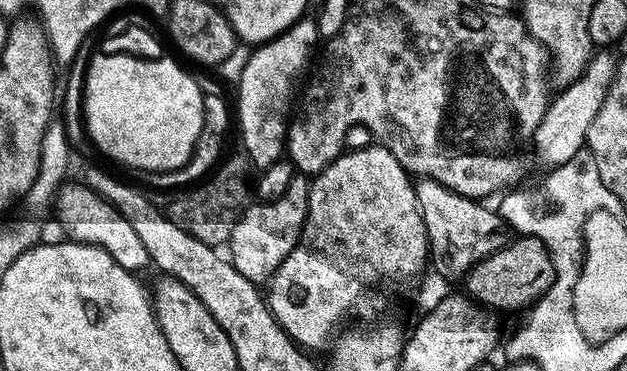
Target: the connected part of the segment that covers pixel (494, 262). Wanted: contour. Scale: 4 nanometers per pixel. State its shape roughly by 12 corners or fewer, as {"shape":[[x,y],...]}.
{"shape":[[516,236],[468,271],[489,311],[537,302],[555,279],[541,238]]}

